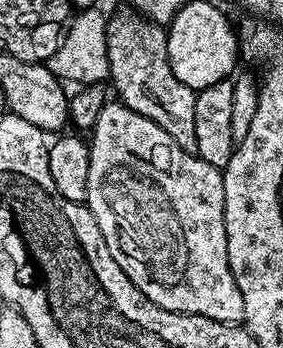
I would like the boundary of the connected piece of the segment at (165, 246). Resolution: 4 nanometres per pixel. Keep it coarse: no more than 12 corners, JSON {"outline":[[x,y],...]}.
{"outline":[[108,100],[86,207],[157,307],[243,321],[223,174]]}

